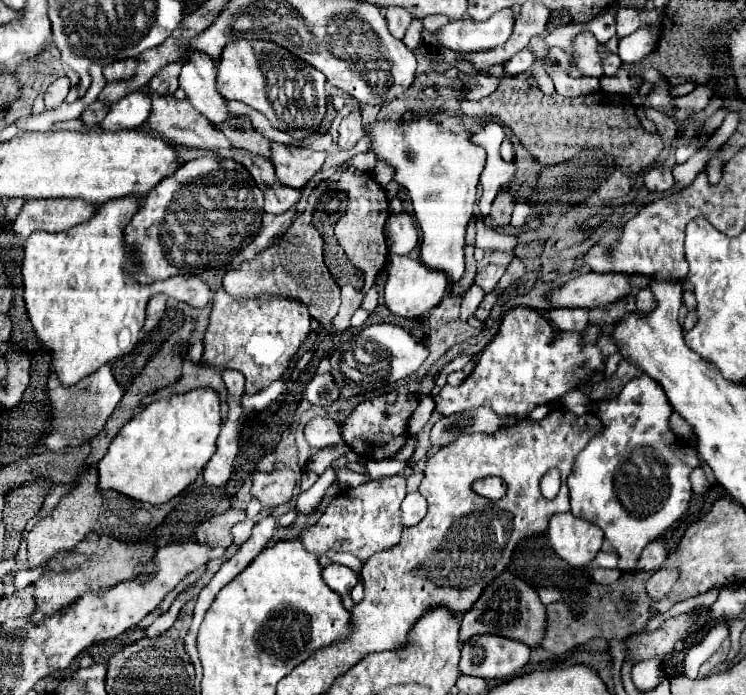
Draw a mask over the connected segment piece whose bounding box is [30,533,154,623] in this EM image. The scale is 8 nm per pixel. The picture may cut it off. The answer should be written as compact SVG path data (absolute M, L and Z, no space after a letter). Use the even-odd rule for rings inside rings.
M88 535L84 541L78 543L72 551L60 551L54 561L50 561L44 577L34 581L36 591L36 611L32 613L32 623L42 623L46 613L56 613L64 609L66 605L74 603L84 591L100 591L106 587L112 587L124 579L132 579L138 571L148 569L146 563L154 555L154 547L148 547L144 543L122 543L112 537L102 535ZM138 563L144 563L144 569L138 569Z

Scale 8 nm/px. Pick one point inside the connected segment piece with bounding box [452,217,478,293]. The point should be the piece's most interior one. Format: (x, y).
(470, 262)

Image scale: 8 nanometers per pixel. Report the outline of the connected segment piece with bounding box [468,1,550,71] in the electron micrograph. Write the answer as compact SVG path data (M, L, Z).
M538 1L524 3L520 13L516 15L512 37L504 45L500 45L500 49L492 49L492 53L474 53L472 57L468 57L468 61L474 63L478 71L486 71L496 63L506 63L512 55L522 51L532 37L542 35L542 31L546 29L548 17L550 17L550 11Z

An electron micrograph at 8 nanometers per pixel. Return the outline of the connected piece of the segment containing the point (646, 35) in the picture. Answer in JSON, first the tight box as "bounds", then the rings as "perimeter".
{"bounds":[618,29,656,61],"perimeter":[[[648,29],[618,39],[618,51],[622,51],[624,61],[642,61],[650,51],[654,51],[654,45],[656,37]]]}

